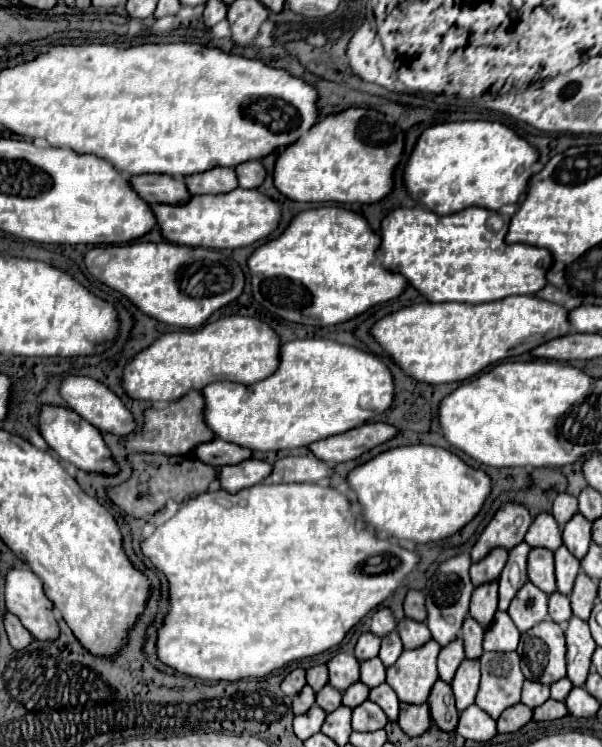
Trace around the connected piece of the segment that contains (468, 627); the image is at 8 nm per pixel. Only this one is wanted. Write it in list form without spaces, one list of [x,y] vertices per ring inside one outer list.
[[[466,618],[466,624],[462,626],[462,640],[464,640],[464,648],[466,648],[466,658],[468,660],[480,660],[484,648],[482,648],[482,640],[484,640],[484,628],[474,622],[472,618]]]

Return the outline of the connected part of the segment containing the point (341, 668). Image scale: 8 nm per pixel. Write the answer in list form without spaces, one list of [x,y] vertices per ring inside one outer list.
[[[336,654],[328,662],[328,670],[330,684],[340,692],[350,688],[350,684],[354,684],[356,680],[360,680],[360,662],[350,654]]]

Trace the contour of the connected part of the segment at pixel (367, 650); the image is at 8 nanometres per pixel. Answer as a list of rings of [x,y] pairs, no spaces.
[[[366,632],[360,636],[358,644],[356,644],[356,650],[354,650],[354,656],[364,662],[364,660],[370,660],[370,658],[376,658],[380,652],[380,638]]]

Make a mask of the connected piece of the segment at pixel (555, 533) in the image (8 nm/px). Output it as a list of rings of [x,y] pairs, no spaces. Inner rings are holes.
[[[540,514],[530,526],[526,534],[526,542],[532,548],[546,548],[550,552],[556,552],[562,546],[562,530],[558,528],[554,516]]]

